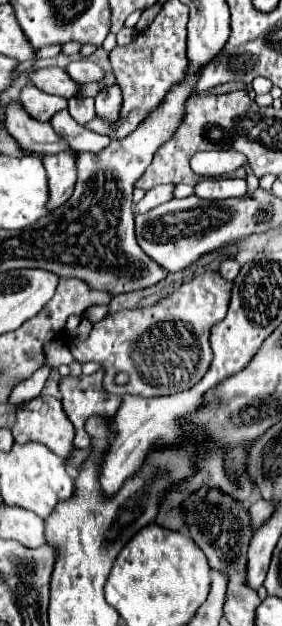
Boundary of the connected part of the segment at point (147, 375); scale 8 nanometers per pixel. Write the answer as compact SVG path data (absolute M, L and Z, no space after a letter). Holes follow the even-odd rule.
M208 270L190 282L184 282L178 286L174 292L164 296L160 302L148 308L134 308L134 310L118 310L114 314L108 314L104 320L96 322L90 336L82 342L72 342L70 352L78 362L98 362L104 368L104 388L110 394L136 394L142 398L154 398L154 396L168 396L168 394L178 394L202 380L206 370L210 368L212 362L212 348L210 348L210 328L224 320L230 304L230 292L232 292L232 282L222 278L218 270ZM116 372L128 372L130 382L126 386L116 386L114 384L114 374Z

